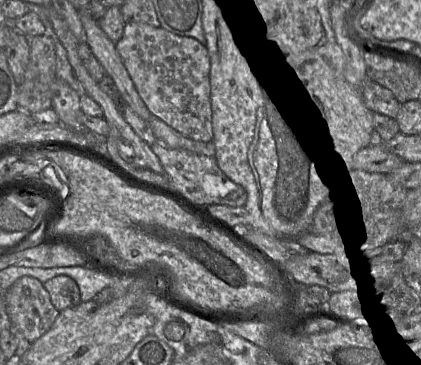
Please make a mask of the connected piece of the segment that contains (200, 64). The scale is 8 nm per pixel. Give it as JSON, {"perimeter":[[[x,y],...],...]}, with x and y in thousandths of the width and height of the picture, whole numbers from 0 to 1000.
{"perimeter":[[[304,60],[297,66],[290,104],[276,118],[276,134],[330,263],[361,315],[442,375],[485,392],[504,386],[501,175],[485,123],[463,104],[423,99],[380,71]]]}

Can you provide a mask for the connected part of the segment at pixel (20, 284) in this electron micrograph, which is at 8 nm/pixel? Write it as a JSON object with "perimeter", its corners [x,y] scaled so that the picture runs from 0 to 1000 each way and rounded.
{"perimeter":[[[55,756],[38,767],[10,800],[10,830],[29,896],[50,907],[74,942],[124,896],[140,863],[140,855],[121,830],[116,803],[105,789],[102,775],[74,756]]]}

